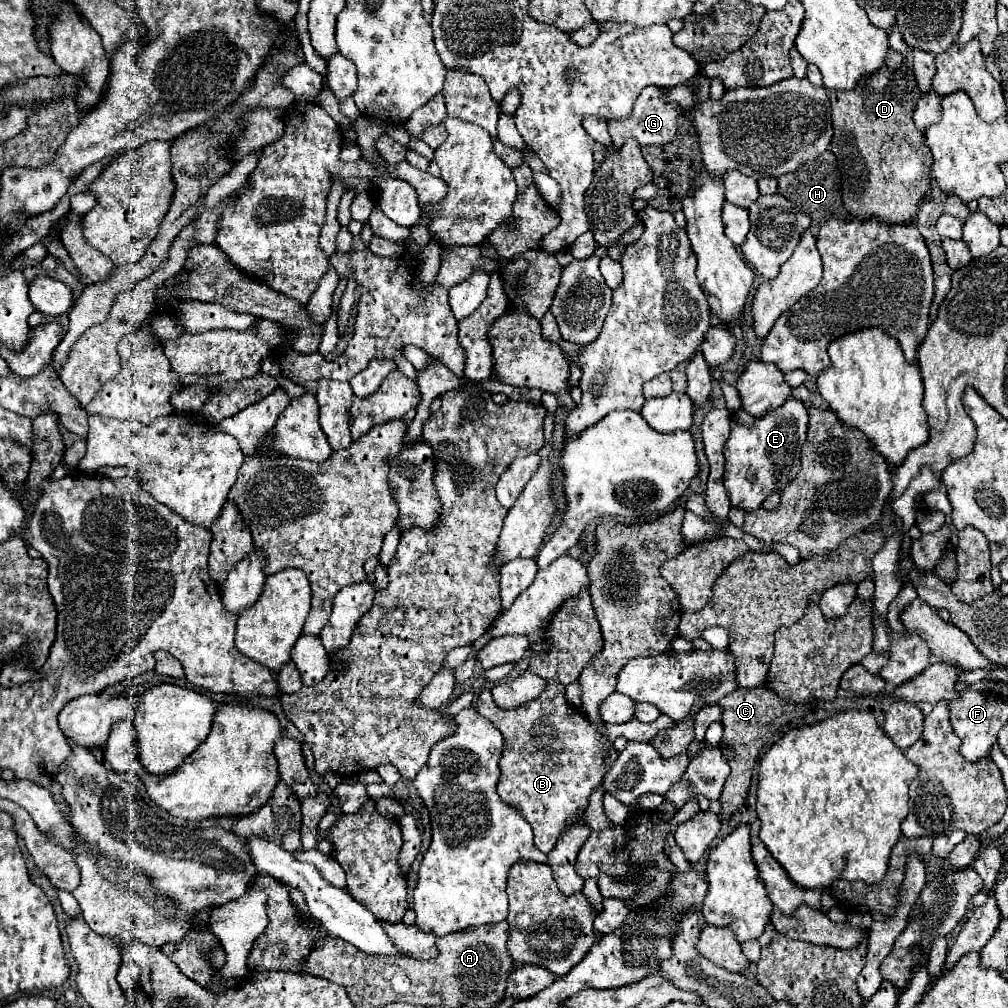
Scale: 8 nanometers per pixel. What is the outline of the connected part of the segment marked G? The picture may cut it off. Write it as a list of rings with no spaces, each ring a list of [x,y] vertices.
[[[646,86],[638,100],[634,102],[632,114],[624,120],[610,120],[608,122],[608,130],[612,136],[612,142],[616,148],[622,148],[626,144],[626,138],[634,138],[638,140],[638,144],[650,146],[650,144],[666,144],[672,142],[676,136],[676,120],[680,116],[680,108],[676,104],[668,104],[666,100],[662,100],[660,88],[658,86]]]

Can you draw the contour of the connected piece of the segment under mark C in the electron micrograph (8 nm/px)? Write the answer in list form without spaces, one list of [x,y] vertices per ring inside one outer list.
[[[758,686],[758,688],[736,688],[728,696],[720,698],[718,706],[722,708],[722,726],[724,726],[720,750],[732,768],[724,792],[720,796],[722,814],[724,814],[720,818],[726,820],[746,802],[750,780],[752,780],[752,768],[756,764],[760,750],[768,746],[770,738],[776,732],[780,732],[784,726],[788,726],[798,718],[804,718],[814,708],[814,704],[788,704],[776,692],[772,692],[772,688]]]

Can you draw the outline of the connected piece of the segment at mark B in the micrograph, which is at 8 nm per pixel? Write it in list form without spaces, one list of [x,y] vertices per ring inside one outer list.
[[[548,682],[544,692],[536,698],[536,700],[528,700],[516,708],[504,710],[498,708],[492,700],[490,690],[482,690],[478,694],[476,700],[476,710],[480,716],[488,718],[504,736],[504,752],[500,758],[500,780],[496,786],[496,792],[500,796],[500,800],[504,800],[504,804],[512,804],[512,808],[516,808],[524,820],[532,826],[534,830],[534,846],[548,854],[558,836],[572,824],[578,822],[588,806],[588,798],[594,792],[594,788],[600,784],[604,770],[606,770],[606,756],[612,752],[612,744],[616,738],[626,738],[628,742],[648,742],[654,734],[658,734],[664,728],[674,728],[674,720],[670,720],[668,716],[660,716],[658,720],[650,722],[650,724],[642,724],[636,718],[624,722],[624,724],[602,724],[600,728],[596,728],[584,714],[580,714],[578,708],[572,708],[568,702],[564,702],[564,686],[558,682]]]

